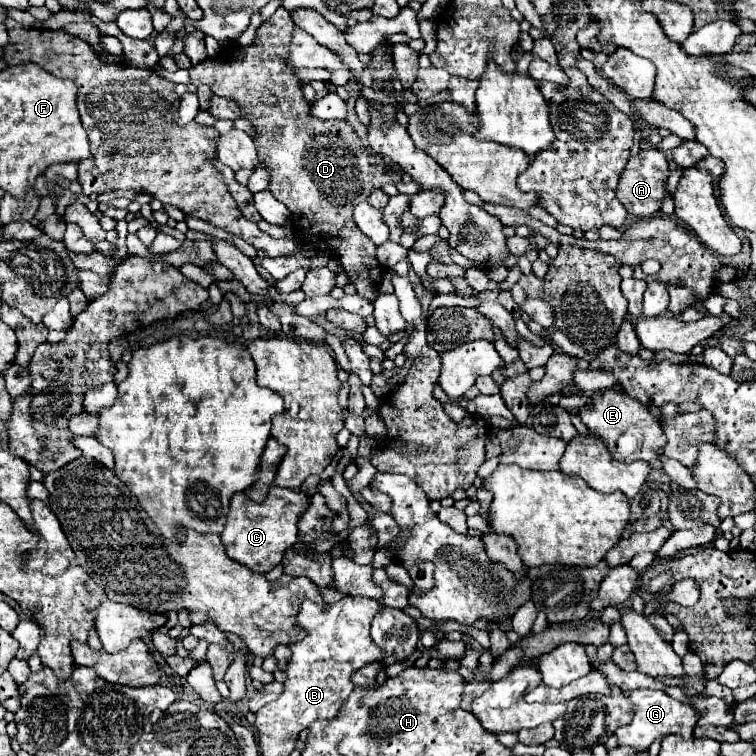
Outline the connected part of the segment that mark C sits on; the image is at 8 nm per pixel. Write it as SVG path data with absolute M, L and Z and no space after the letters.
M270 486L264 502L254 502L244 492L234 494L222 532L226 554L232 560L248 566L252 572L270 572L276 564L280 564L284 552L298 542L298 518L306 512L308 506L310 500L304 492L294 492L280 486Z

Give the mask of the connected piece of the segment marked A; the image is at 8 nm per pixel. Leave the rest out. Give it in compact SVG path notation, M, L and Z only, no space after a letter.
M642 148L636 156L632 156L620 176L618 190L616 190L616 196L624 204L628 214L638 216L638 218L648 218L648 216L656 214L660 210L662 200L668 196L666 188L664 188L668 174L670 174L668 160L658 148Z

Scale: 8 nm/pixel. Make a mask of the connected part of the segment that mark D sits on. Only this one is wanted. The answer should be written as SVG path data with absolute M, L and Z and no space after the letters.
M278 8L276 14L258 28L256 40L248 50L230 46L218 56L192 66L192 84L208 84L214 94L230 98L240 106L242 116L256 132L258 162L270 172L268 190L276 200L288 206L297 239L312 242L318 254L338 258L350 284L356 286L356 294L372 302L378 294L384 268L376 258L376 244L354 224L352 208L382 184L400 182L400 174L388 174L386 162L380 156L368 154L348 122L310 116L310 104L302 94L300 82L286 64L294 28L296 24L290 12Z

